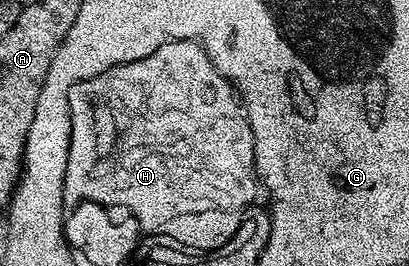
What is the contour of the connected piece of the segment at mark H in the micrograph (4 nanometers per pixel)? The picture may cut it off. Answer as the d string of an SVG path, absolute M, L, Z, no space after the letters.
M166 41L160 45L155 52L147 55L138 61L132 61L126 65L114 65L106 73L100 73L97 77L92 77L89 81L80 81L71 87L69 92L69 111L71 113L71 143L69 144L69 154L67 155L67 175L64 179L63 191L70 202L75 198L97 198L97 201L121 202L133 209L140 226L158 226L164 218L173 217L174 214L188 212L189 210L189 189L195 183L195 169L197 171L213 171L213 167L223 167L227 157L233 153L233 161L229 171L223 175L227 183L232 183L234 188L239 189L246 183L256 184L258 182L257 169L254 167L255 151L253 150L253 136L249 121L245 117L245 110L241 108L241 102L233 84L211 63L211 59L206 55L204 49L196 41Z

